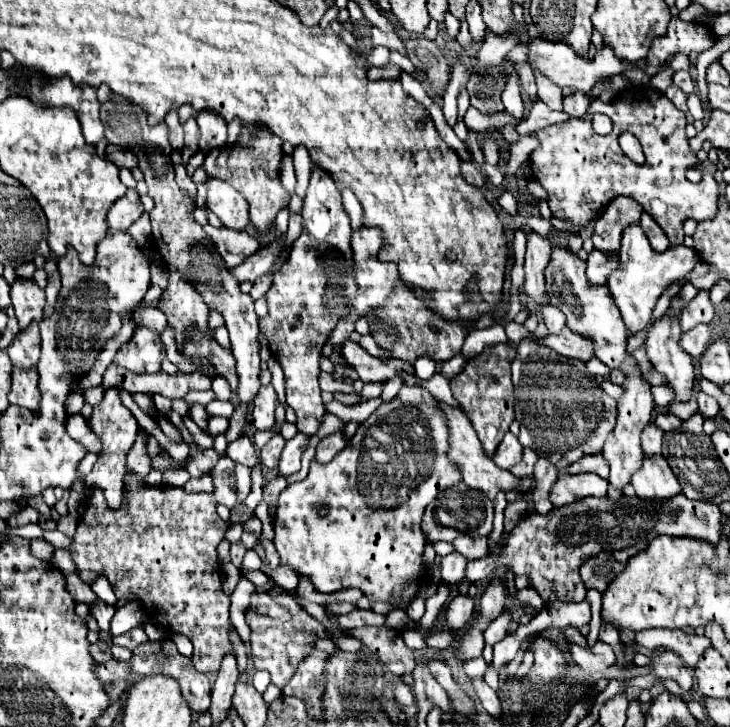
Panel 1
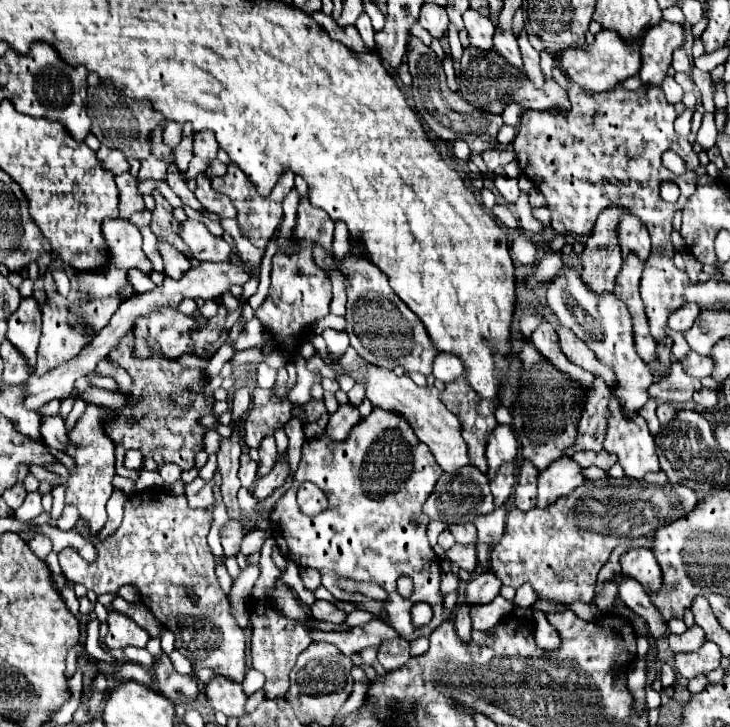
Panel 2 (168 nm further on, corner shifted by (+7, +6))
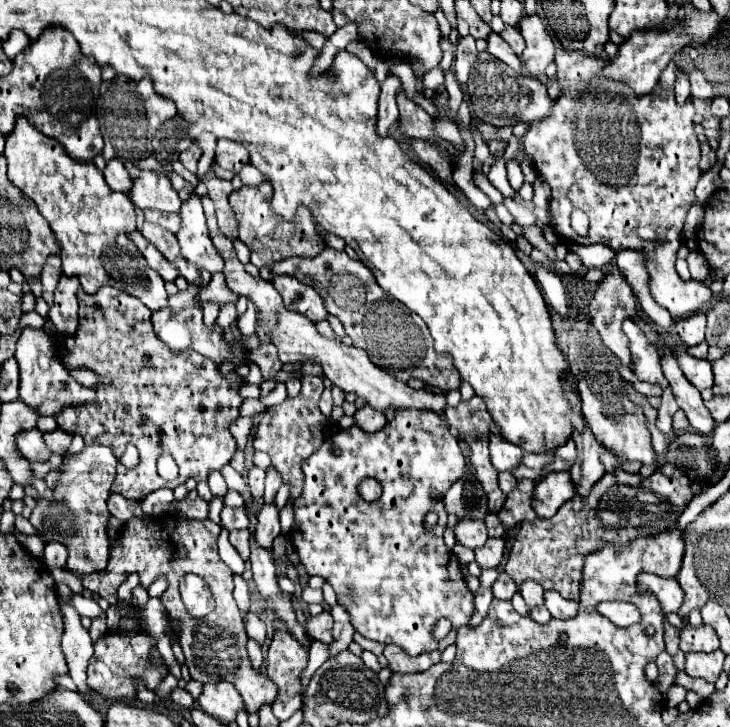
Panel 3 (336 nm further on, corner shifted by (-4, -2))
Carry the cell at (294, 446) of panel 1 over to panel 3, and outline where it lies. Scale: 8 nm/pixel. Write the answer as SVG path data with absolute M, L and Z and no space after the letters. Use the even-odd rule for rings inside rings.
M272 501L272 505L262 505L262 511L258 515L258 527L256 527L256 541L270 549L272 539L280 533L280 519L278 519L278 507Z

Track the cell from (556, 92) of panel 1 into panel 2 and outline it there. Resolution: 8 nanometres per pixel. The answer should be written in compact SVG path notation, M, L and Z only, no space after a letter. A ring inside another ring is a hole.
M525 29L519 33L517 41L519 41L519 51L521 51L521 57L523 57L523 67L525 67L527 77L529 77L537 87L541 87L543 81L545 81L545 77L543 77L541 67L539 67L539 53L531 47Z

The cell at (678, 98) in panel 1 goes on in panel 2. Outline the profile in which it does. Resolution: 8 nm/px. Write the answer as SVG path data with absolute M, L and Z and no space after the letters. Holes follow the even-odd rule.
M667 75L667 77L665 77L665 81L663 81L661 89L665 91L665 95L667 95L667 101L669 101L669 103L679 103L679 101L681 101L681 97L683 97L683 89L681 89L681 85L679 85L671 75Z

